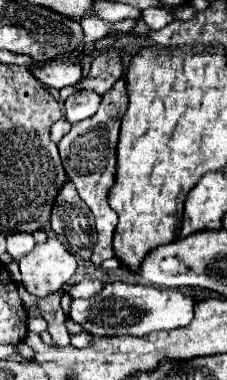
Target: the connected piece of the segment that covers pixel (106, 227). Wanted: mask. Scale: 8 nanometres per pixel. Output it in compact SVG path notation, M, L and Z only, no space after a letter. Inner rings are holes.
M120 79L108 93L104 93L98 113L86 121L74 123L72 129L58 143L64 171L66 171L68 179L76 185L80 199L90 207L90 211L94 213L94 219L96 219L98 239L96 239L96 247L94 247L94 253L90 259L94 265L100 265L104 259L114 257L112 235L114 235L114 227L118 223L118 215L108 205L108 191L112 187L112 179L114 179L114 171L116 171L116 143L118 143L118 133L120 133L120 119L122 119L126 107L128 107L126 79Z

